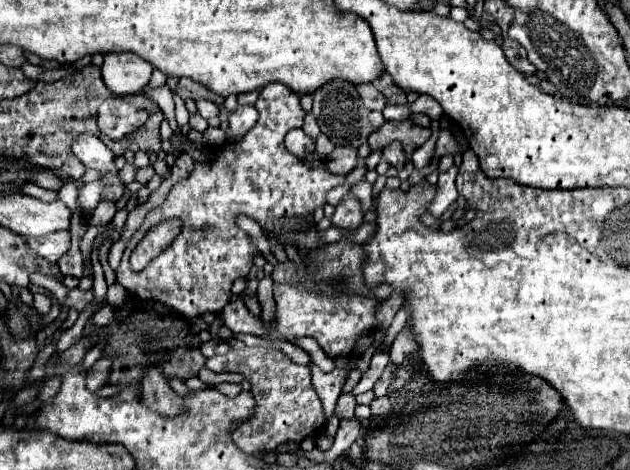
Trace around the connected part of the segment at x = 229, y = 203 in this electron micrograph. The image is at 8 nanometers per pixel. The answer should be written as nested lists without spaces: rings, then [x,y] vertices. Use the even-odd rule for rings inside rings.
[[[269,83],[267,87],[261,89],[259,101],[255,103],[259,109],[259,121],[257,125],[237,143],[227,143],[219,153],[217,159],[211,165],[195,165],[195,171],[187,177],[181,179],[171,193],[167,195],[165,203],[157,209],[153,209],[147,217],[145,223],[139,227],[139,231],[131,237],[129,245],[125,247],[123,259],[119,269],[115,271],[117,283],[121,283],[127,291],[141,299],[155,299],[161,301],[187,319],[197,319],[205,313],[221,313],[221,309],[229,303],[231,297],[231,285],[235,279],[245,277],[251,269],[253,263],[253,253],[257,253],[253,241],[249,239],[247,233],[243,233],[237,223],[235,215],[249,215],[253,217],[261,229],[265,231],[267,237],[277,237],[281,243],[293,243],[299,249],[299,255],[305,259],[307,251],[313,247],[321,245],[321,239],[317,237],[317,227],[313,221],[313,211],[321,205],[325,205],[325,195],[327,189],[333,189],[345,181],[343,175],[333,175],[325,171],[325,167],[307,167],[301,163],[297,157],[287,153],[283,139],[287,131],[301,127],[305,111],[301,109],[299,97],[285,85],[281,83]],[[167,219],[179,219],[181,221],[181,233],[171,241],[169,249],[165,249],[159,257],[155,257],[141,273],[133,273],[129,267],[129,255],[131,251],[141,243],[141,239],[159,223]]]

